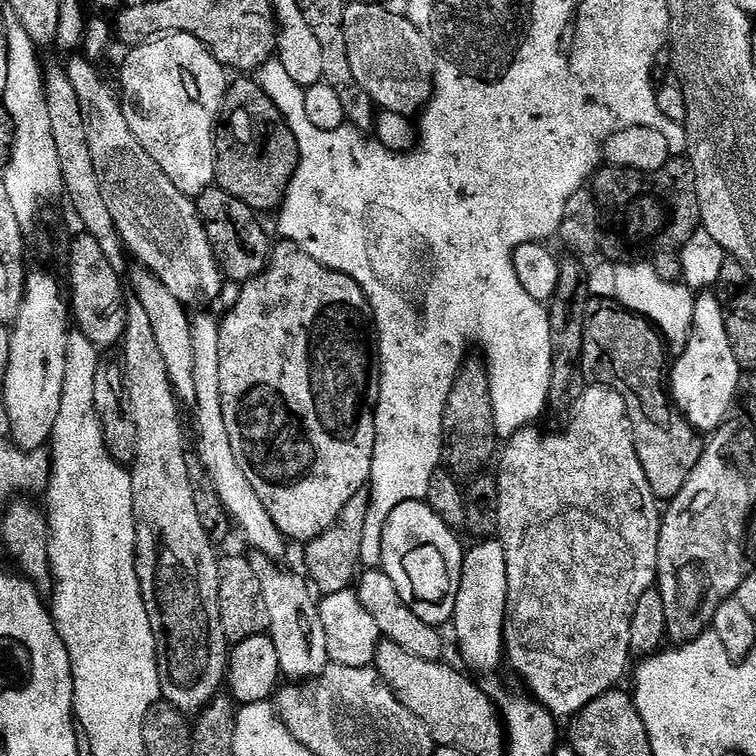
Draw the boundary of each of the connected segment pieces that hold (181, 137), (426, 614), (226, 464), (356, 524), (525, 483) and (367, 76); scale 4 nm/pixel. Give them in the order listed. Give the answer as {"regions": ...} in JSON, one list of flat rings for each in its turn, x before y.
{"regions":[[[181,32,158,36,155,40,149,40,147,44,129,47,127,52,128,57,125,58,124,65,120,68,120,84,118,83,118,95,122,110,126,114,126,123,130,125,134,138,138,138,138,142,142,142,142,150,146,150,146,154,150,154,150,158,154,158,154,162,158,162,158,166,162,166,162,174,166,174,166,178,170,178,170,182,174,182,174,186,178,186,178,190,182,194,193,198,202,195,207,188,213,187,216,182,216,126,220,106,224,103,224,94,227,92,230,83,229,77,224,77,226,75,224,65,219,64,212,57,211,50,197,36,182,34]],[[419,500,402,502,402,506,395,508,382,534,380,568,388,575,390,582,394,582,402,602,406,602,406,606,410,606,410,610,414,610,414,614,418,614,418,618,422,618,422,622,427,624,447,625,451,621,454,606,458,602,458,586,464,577,462,566,466,548,465,545,460,545,460,540,456,536,459,535,453,528,446,526,446,522,442,522,442,518,438,518,438,514,434,514,434,510,428,507,427,503]],[[212,316,195,317,192,320,192,333,194,334,194,387,196,387,196,453,202,466,212,479,212,484,222,498,224,508,229,517,242,535,248,539,248,544,259,555,268,557,273,562,284,554,285,536,274,526,274,518,262,506,262,498,258,498,254,486,242,474,242,466,238,466,238,458,234,458,234,448,230,446,230,430,226,430,226,414,222,414,222,358,218,350,220,341,219,319]],[[367,491,354,494,354,498,346,502,342,514,338,514,334,526,330,526,330,530,326,530,318,538,309,540,303,545,304,564,308,567,306,576,317,593,329,596,335,592,347,592,353,587,362,568,360,555,362,554,362,538,366,534,366,510,369,499]],[[599,382,591,385,593,388,588,388,576,400,576,409,572,412,572,421,568,424,568,429,565,432,560,432,557,436,544,437,539,432,539,427,529,426,518,430,513,436,507,437,505,446,498,456,498,465,500,464,500,476,495,477,496,485,498,486,498,522,500,523,500,530,498,539,504,545,504,553,508,559,508,603,509,608,506,610,506,618,504,619,504,644,503,651,506,653,506,664,513,668,518,675,524,679,524,684,529,688,527,691,531,693,534,699,547,712,552,713,557,718,571,718,577,716,590,702,594,702,594,698,598,698,603,692,613,691,617,687,616,684,624,676,624,671,628,668,628,660,630,661,630,618,634,618,634,606,638,602,638,598,642,598,642,594,646,594,646,590,650,590,656,583,656,567,658,566,658,534,660,533,660,521,662,519,662,508,658,503,656,496,650,490,650,482,646,482,646,470,642,470,642,462,636,453,636,438,632,435,632,420,628,417,628,407,624,401,624,396,621,392,617,392,614,388,609,388,608,385]],[[379,2,349,3,344,10,344,41,350,70,377,109,412,118,432,99,434,53,407,16,390,14]]]}

